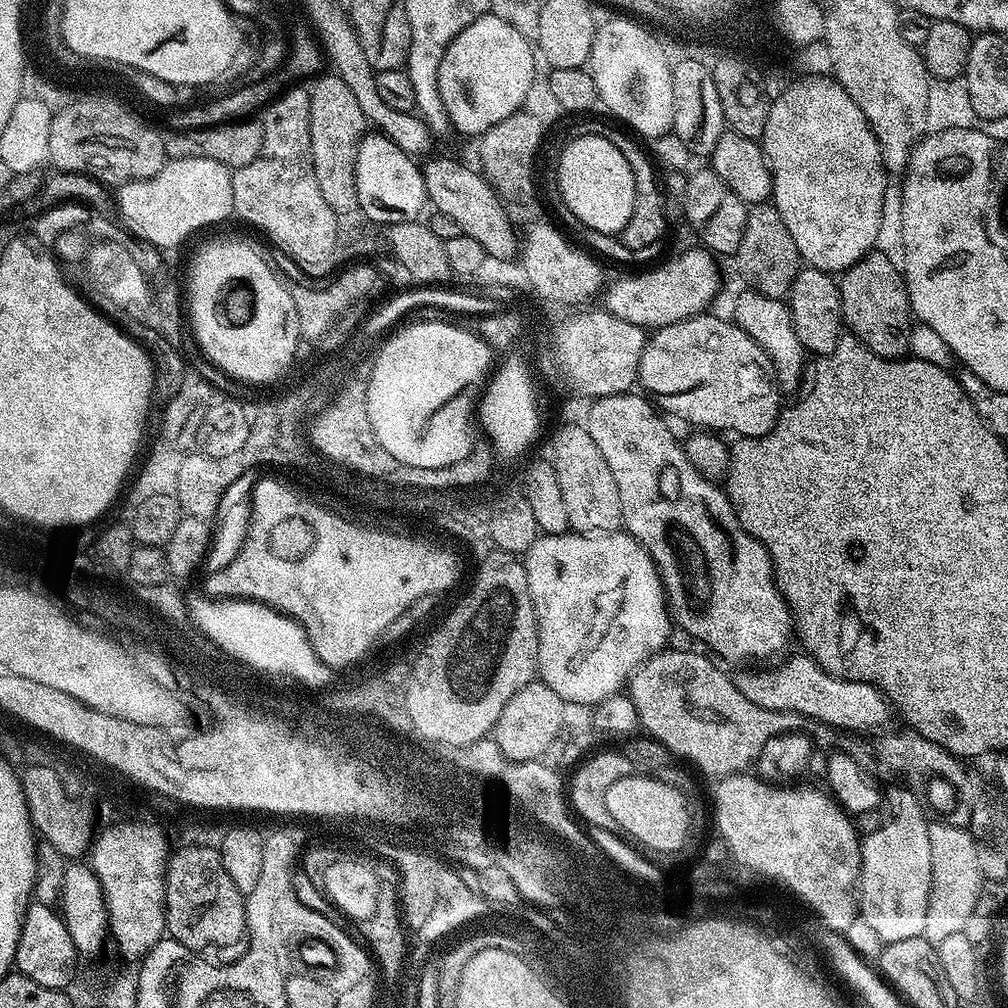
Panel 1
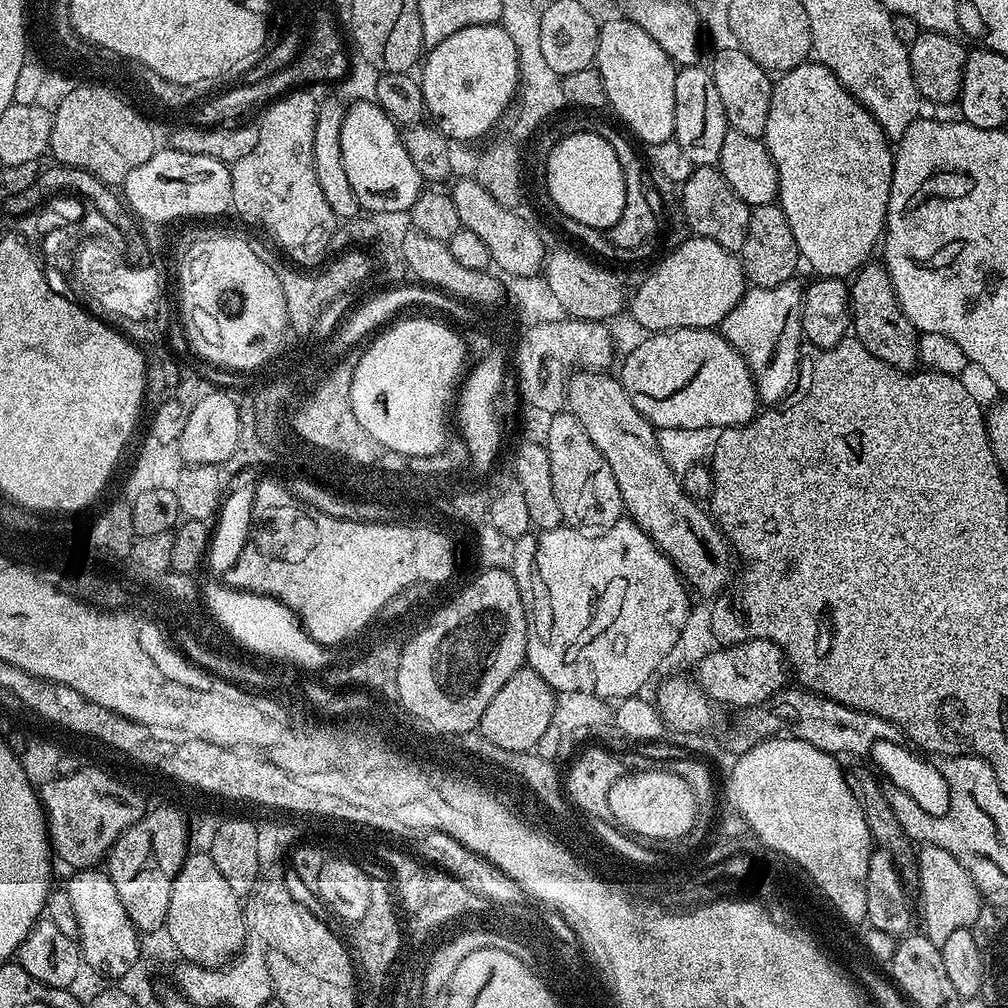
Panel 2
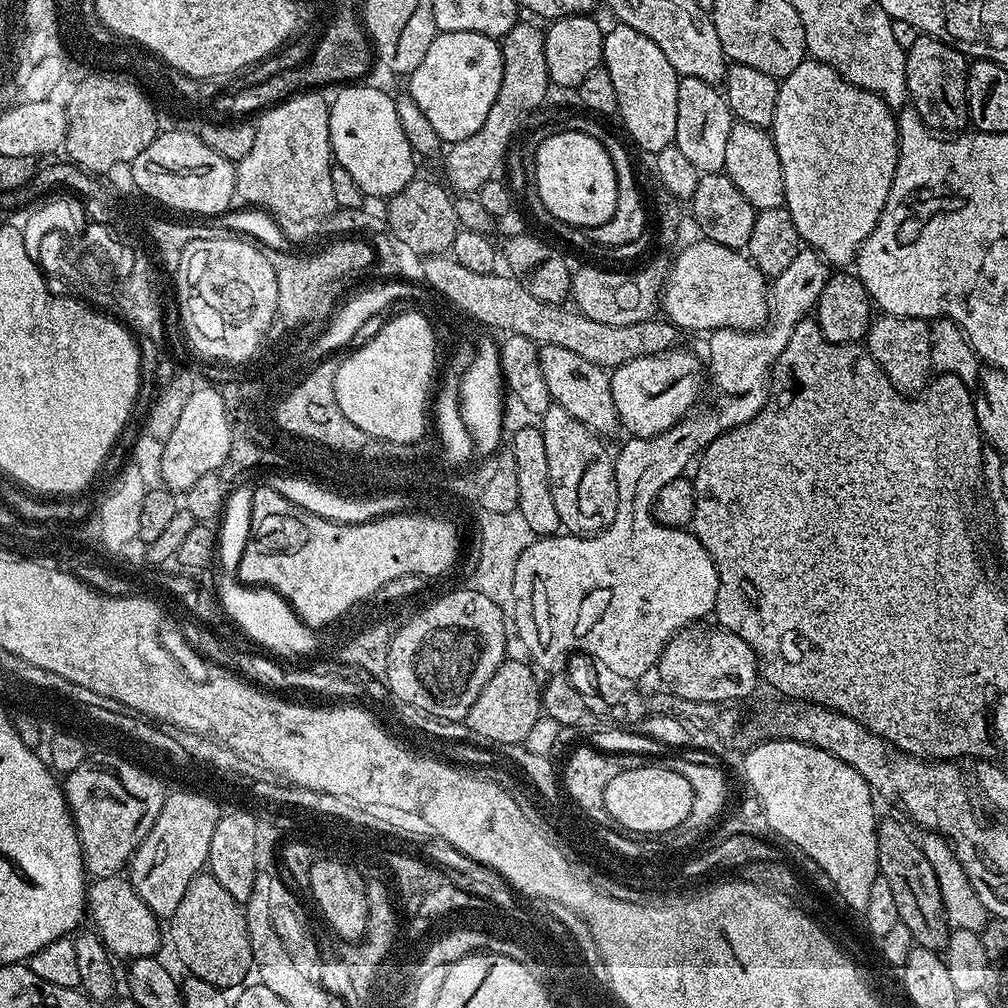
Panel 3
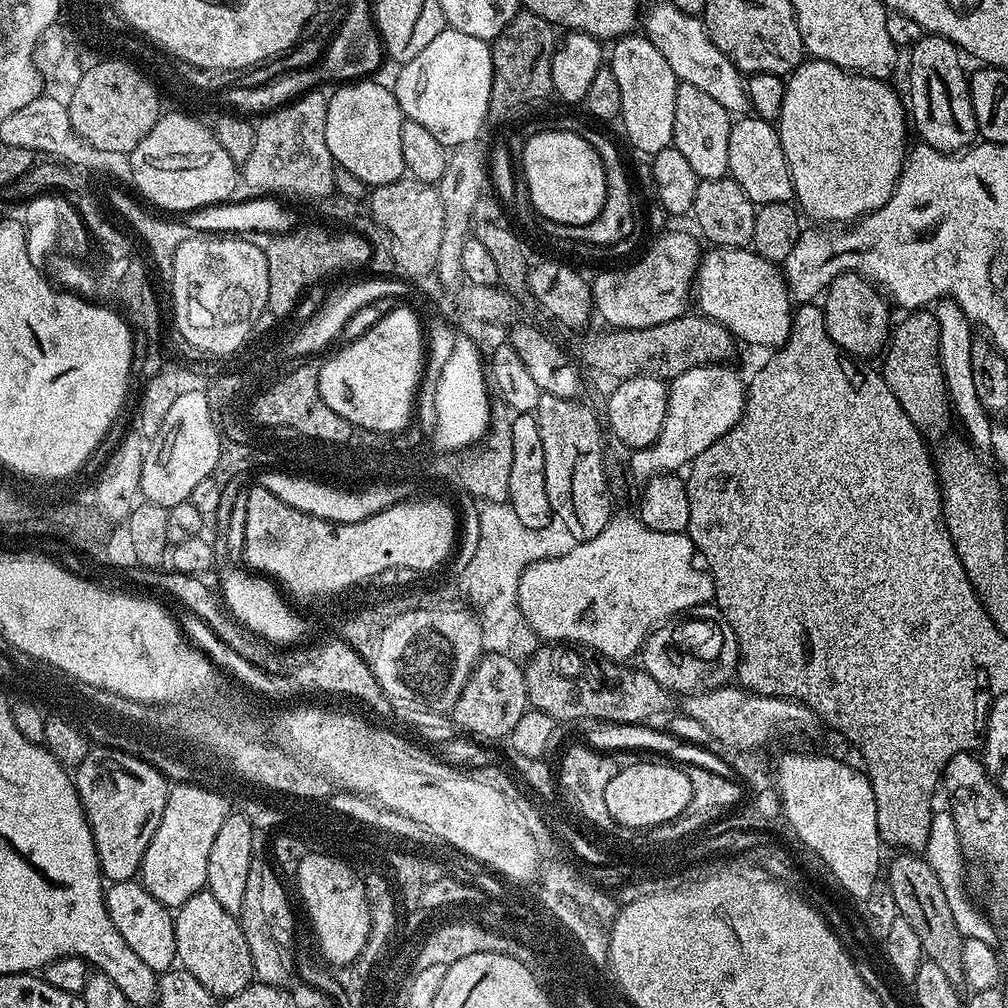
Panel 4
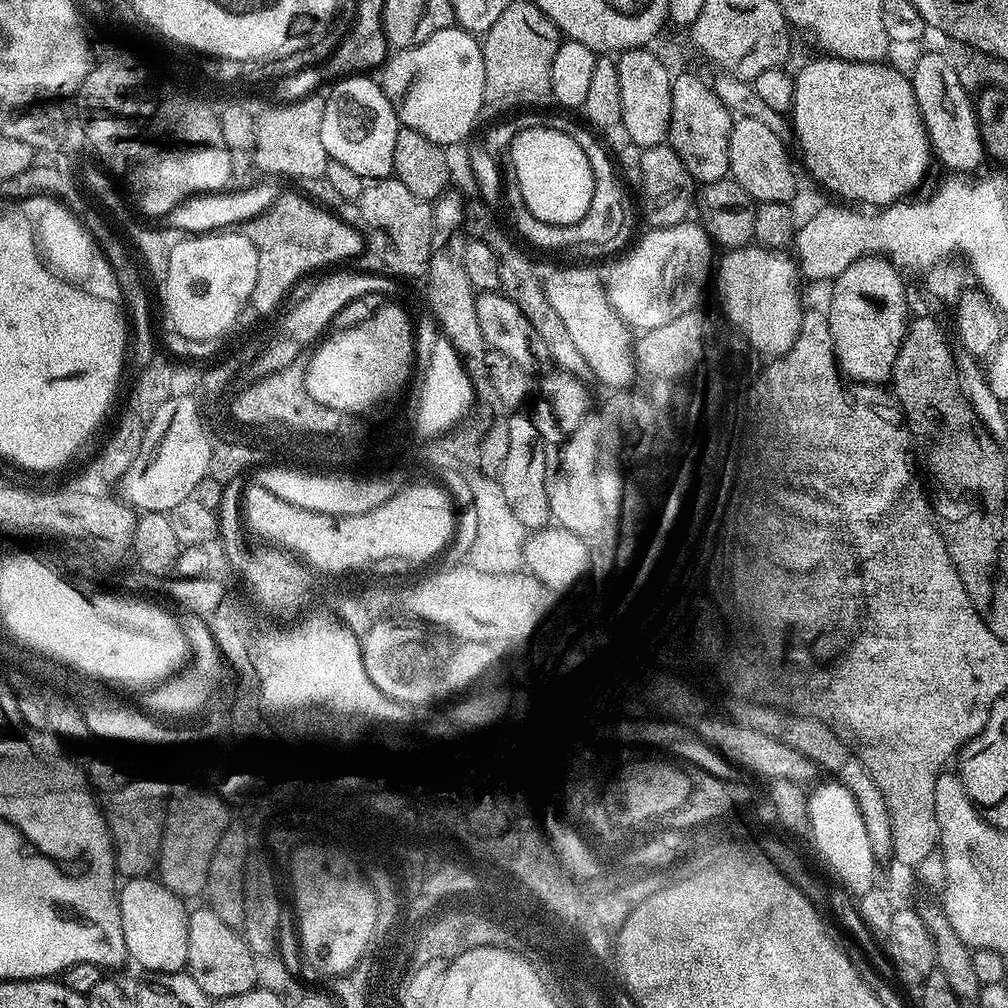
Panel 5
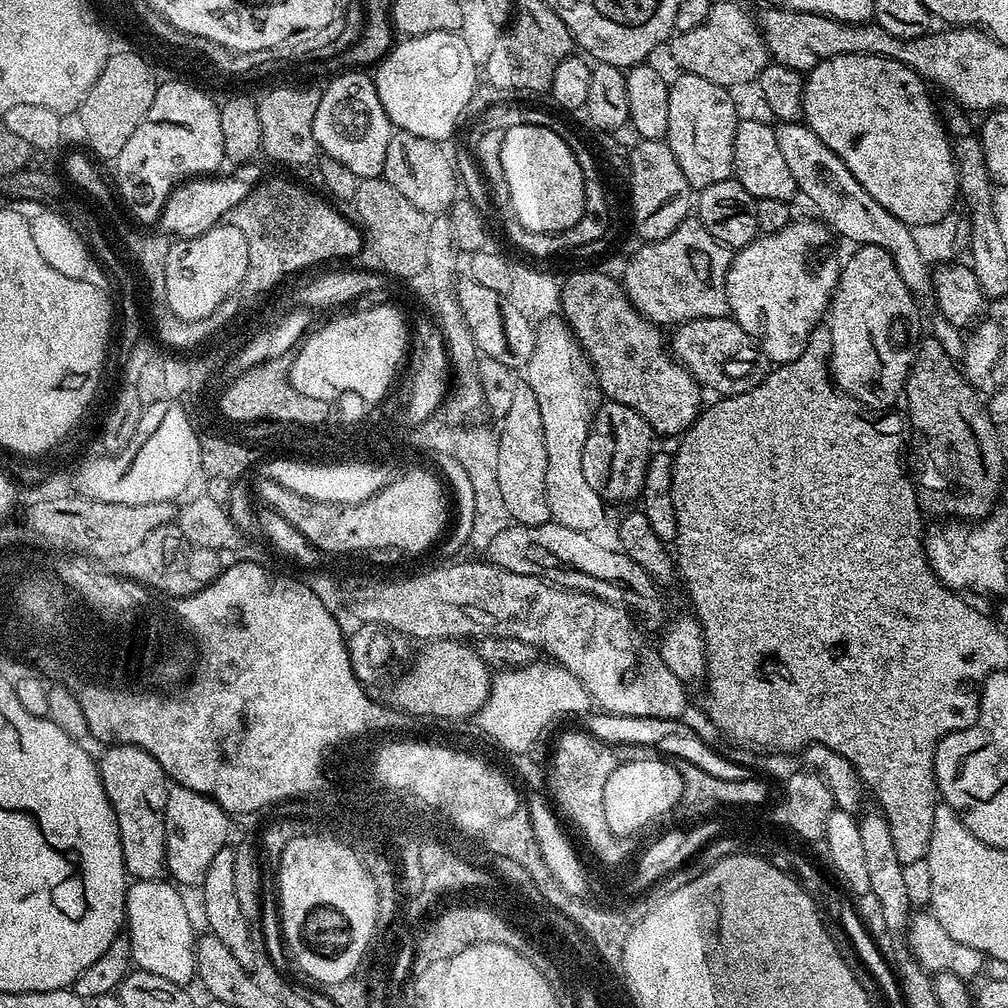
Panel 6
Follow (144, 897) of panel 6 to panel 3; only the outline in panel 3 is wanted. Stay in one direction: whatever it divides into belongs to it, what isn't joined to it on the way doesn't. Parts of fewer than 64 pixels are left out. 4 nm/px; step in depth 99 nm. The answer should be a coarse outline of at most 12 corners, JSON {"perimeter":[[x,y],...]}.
{"perimeter":[[131,879],[91,881],[87,911],[113,957],[152,958],[161,921]]}

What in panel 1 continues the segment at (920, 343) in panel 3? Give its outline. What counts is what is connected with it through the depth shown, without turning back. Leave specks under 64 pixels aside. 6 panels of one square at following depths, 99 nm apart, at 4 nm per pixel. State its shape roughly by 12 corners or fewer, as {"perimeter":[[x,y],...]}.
{"perimeter":[[867,252],[839,277],[847,331],[909,355],[914,317],[895,259]]}

